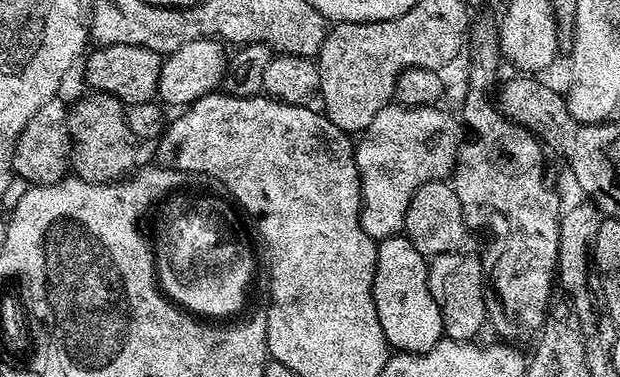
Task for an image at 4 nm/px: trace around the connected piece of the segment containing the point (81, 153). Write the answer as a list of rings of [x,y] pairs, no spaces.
[[[87,95],[67,111],[67,135],[71,138],[70,168],[74,176],[89,183],[106,185],[109,181],[126,178],[136,168],[137,142],[129,131],[127,110],[123,102],[106,95]]]

